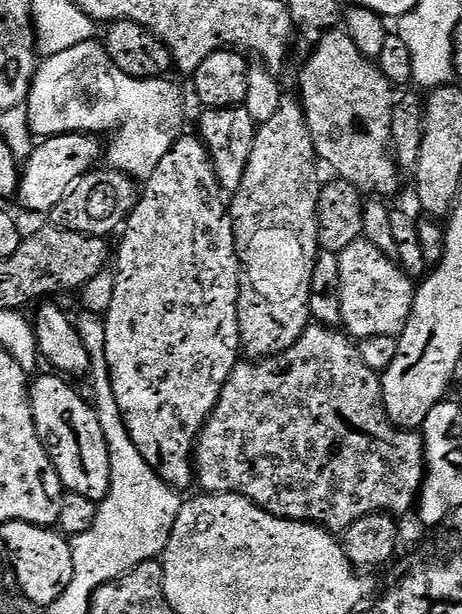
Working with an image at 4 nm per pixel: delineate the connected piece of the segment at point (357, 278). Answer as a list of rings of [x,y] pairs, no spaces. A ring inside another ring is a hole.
[[[360,240],[339,254],[339,276],[341,319],[344,329],[354,339],[399,336],[405,331],[405,325],[413,311],[415,286],[394,259],[375,248],[375,244]]]

